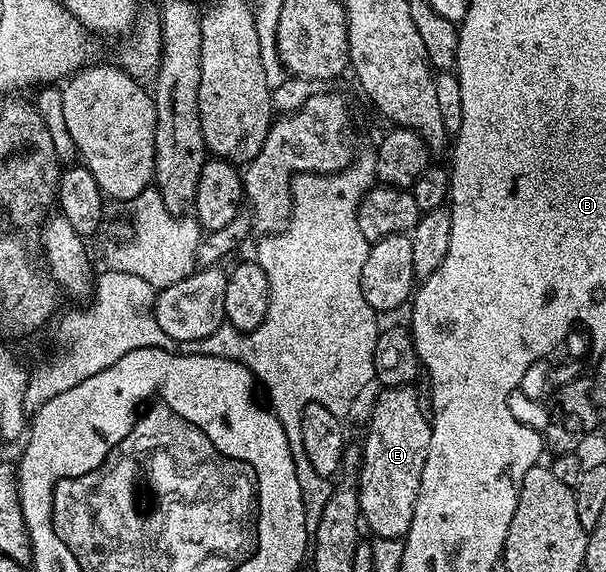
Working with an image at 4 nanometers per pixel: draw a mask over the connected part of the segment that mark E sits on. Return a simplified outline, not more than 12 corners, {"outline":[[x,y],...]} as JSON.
{"outline":[[382,388],[359,470],[373,537],[411,527],[432,424],[412,388]]}

